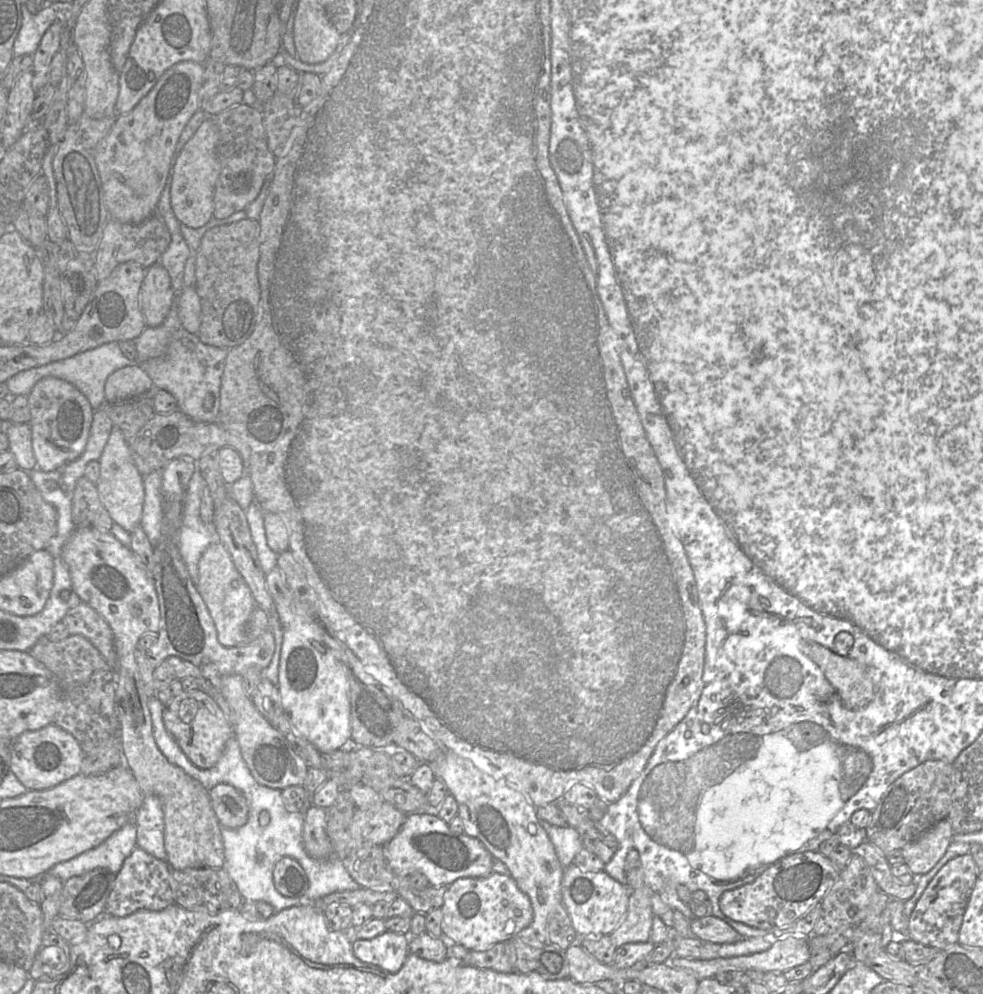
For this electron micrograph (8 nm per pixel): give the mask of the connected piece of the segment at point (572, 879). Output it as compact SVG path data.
M572 863L562 875L562 903L580 937L609 936L624 919L630 889L603 871L587 871Z

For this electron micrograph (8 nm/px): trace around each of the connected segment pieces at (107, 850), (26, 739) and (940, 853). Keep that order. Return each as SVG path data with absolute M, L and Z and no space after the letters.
M134 817L98 846L54 865L47 873L58 877L62 882L96 868L107 869L116 874L124 860L137 847L136 835Z
M49 724L38 730L25 731L13 741L10 770L28 790L49 789L79 774L84 755L72 734Z
M949 819L941 820L901 849L904 864L914 876L928 873L945 855L953 835Z

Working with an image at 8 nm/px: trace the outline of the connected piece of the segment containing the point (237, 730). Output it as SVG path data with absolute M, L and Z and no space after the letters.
M225 675L221 679L220 692L234 713L233 735L238 741L241 755L253 778L263 786L279 790L303 785L309 767L283 734L255 707L244 691L242 677Z

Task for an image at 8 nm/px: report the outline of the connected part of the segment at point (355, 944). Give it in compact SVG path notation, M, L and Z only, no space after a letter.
M386 931L372 939L352 941L352 951L362 962L388 972L401 970L409 956L409 934Z

